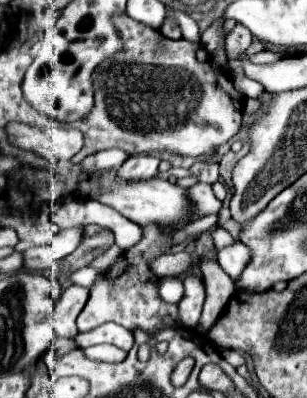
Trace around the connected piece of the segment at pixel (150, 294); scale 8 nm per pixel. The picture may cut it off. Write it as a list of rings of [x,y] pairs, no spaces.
[[[144,226],[142,242],[138,246],[134,246],[132,250],[124,252],[118,258],[118,262],[104,274],[104,278],[100,278],[100,282],[92,286],[90,298],[76,320],[78,330],[88,332],[88,330],[100,326],[102,322],[109,321],[116,322],[128,330],[142,328],[144,332],[154,332],[162,326],[172,326],[172,328],[180,326],[176,306],[166,304],[158,298],[158,292],[156,292],[158,278],[152,276],[152,272],[148,268],[148,258],[154,258],[164,252],[168,252],[166,234],[162,234],[162,230],[158,230],[158,226]]]

